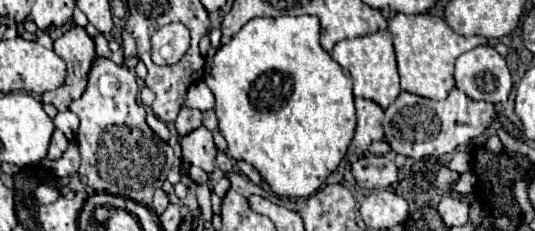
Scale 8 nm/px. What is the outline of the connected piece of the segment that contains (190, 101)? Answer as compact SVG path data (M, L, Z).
M197 82L189 88L189 92L183 100L183 108L197 108L201 112L213 110L215 108L215 96L205 82Z

